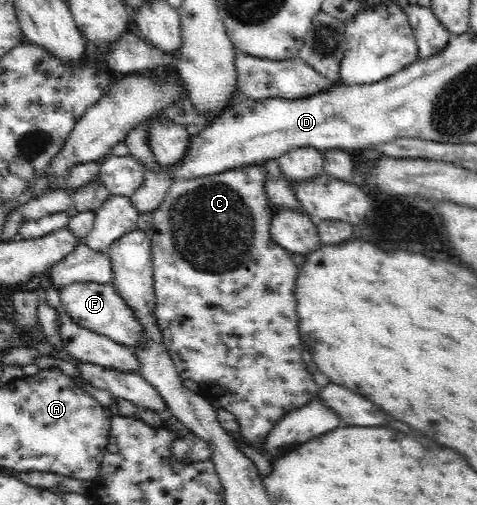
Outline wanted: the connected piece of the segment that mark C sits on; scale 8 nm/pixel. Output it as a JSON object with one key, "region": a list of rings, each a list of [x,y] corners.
{"region":[[[251,165],[203,178],[172,182],[164,201],[152,215],[152,223],[147,233],[156,298],[155,316],[163,335],[163,342],[177,367],[179,376],[183,380],[191,379],[197,382],[202,395],[220,403],[226,411],[229,411],[239,423],[240,430],[235,434],[236,437],[248,446],[256,447],[262,446],[272,428],[287,413],[314,399],[321,390],[314,382],[313,374],[306,370],[306,363],[301,358],[302,352],[308,347],[304,345],[302,335],[298,333],[298,312],[296,312],[296,297],[294,297],[294,281],[298,275],[298,266],[290,258],[291,254],[270,236],[273,207],[264,193],[264,179],[264,168]]]}

